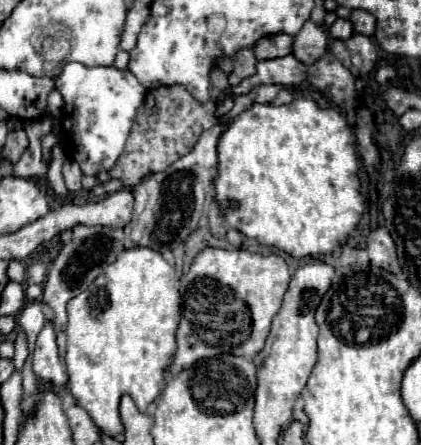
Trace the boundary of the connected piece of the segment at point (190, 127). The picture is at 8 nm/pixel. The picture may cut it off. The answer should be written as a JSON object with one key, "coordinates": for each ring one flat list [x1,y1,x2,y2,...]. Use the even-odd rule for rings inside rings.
{"coordinates":[[159,85,155,89,149,89,137,111,137,119,127,139,125,151,121,153,117,163,109,169,109,177,123,181,125,187,135,187,143,177,165,171,179,157,187,155,203,131,211,129,217,123,233,121,243,109,251,107,251,103,255,101,271,103,279,93,279,89,281,89,279,85,259,85,251,89,247,95,237,95,233,97,233,109,223,117,215,117,215,107,217,107,215,101,197,103,183,85]]}

